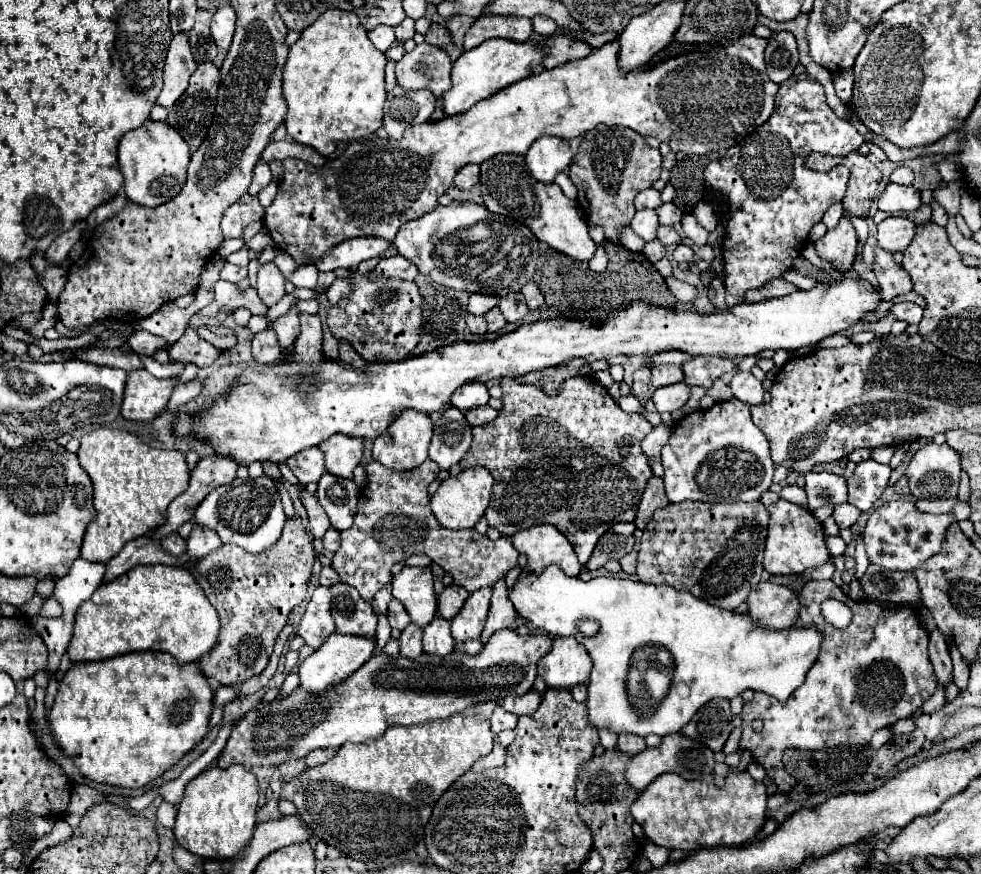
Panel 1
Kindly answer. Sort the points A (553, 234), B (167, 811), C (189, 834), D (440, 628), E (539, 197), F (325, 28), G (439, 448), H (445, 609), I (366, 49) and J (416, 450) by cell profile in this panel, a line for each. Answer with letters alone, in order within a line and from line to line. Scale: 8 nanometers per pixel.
A E
B
C
D
F I
G
H
J

